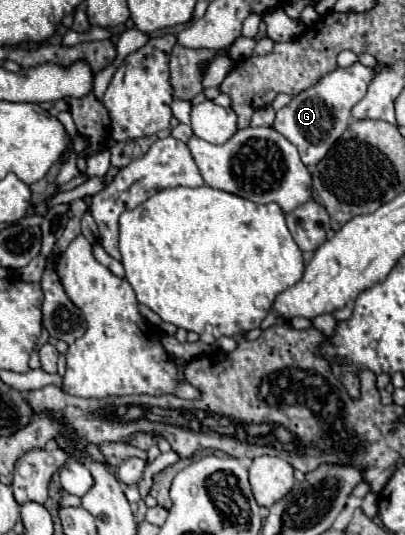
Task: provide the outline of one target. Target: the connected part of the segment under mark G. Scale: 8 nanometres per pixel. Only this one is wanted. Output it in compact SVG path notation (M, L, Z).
M355 62L349 68L337 68L325 74L315 86L297 94L285 108L277 112L273 128L299 148L301 160L307 166L315 166L327 154L331 144L345 132L351 122L351 108L365 96L369 82L381 74L381 70L389 70L389 64L375 64L369 68L361 62Z

